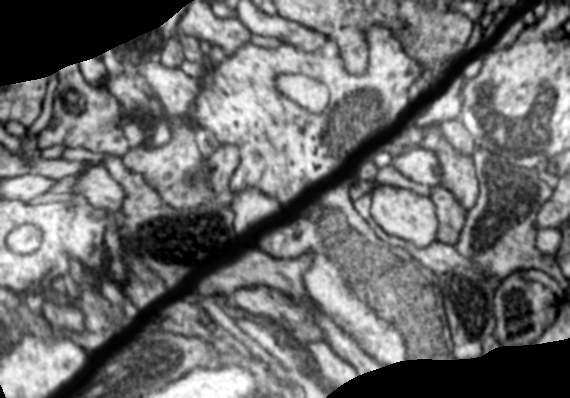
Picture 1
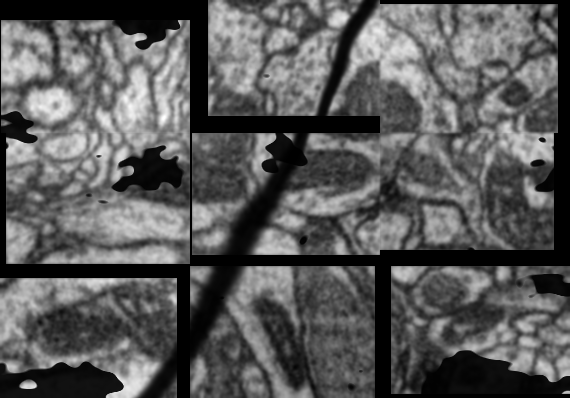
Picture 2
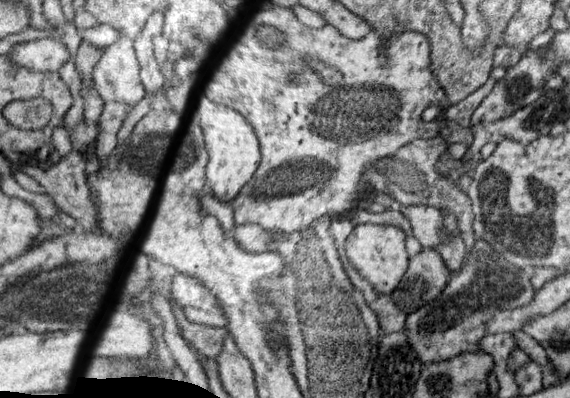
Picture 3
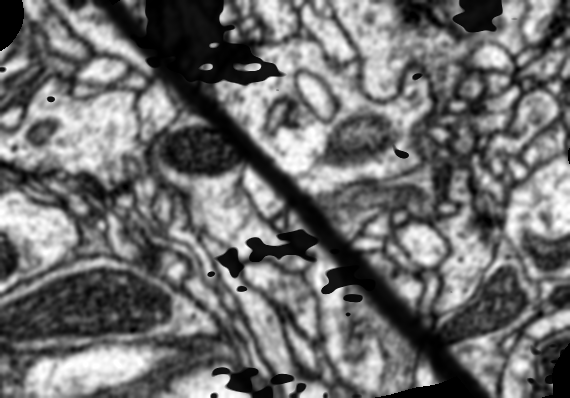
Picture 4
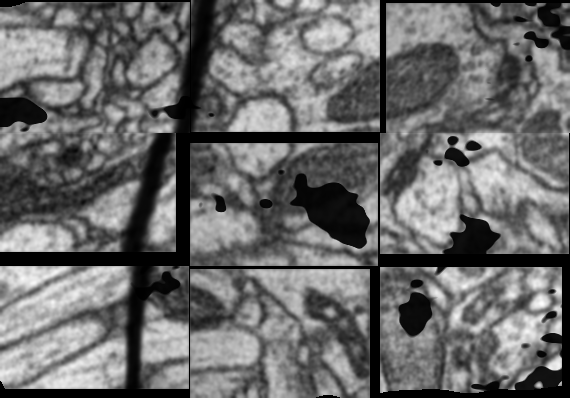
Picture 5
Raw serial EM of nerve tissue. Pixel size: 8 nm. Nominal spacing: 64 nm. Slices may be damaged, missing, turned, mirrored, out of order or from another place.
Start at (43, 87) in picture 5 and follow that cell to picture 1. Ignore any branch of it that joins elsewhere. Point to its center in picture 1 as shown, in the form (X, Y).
(24, 189)

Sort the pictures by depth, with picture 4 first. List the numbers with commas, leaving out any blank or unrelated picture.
4, 1, 3, 2, 5

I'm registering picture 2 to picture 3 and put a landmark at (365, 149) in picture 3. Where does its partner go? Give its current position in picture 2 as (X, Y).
(380, 140)

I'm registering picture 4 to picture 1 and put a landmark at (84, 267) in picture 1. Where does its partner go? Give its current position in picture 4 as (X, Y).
(90, 169)

